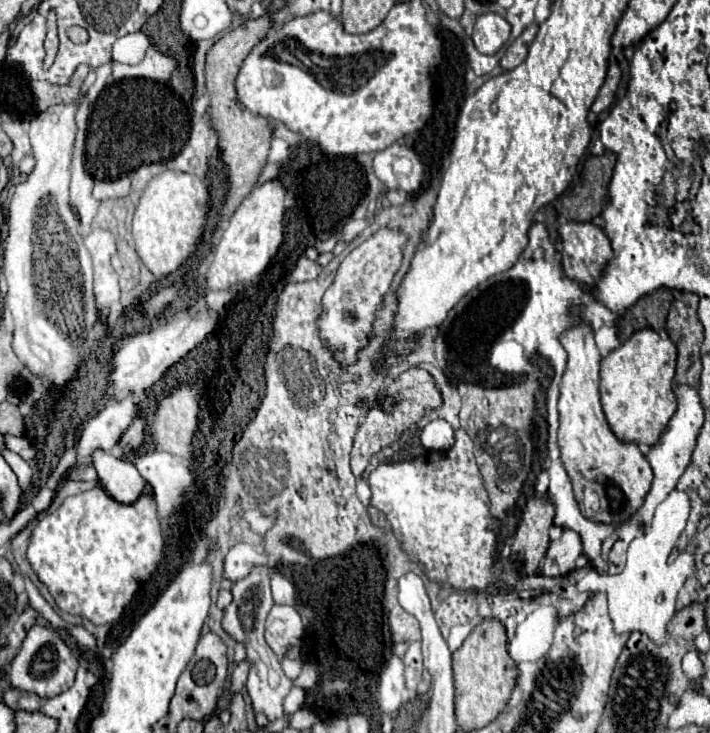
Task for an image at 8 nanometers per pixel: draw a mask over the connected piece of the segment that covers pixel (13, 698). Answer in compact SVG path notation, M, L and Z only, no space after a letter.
M10 689L4 693L4 701L6 705L10 705L12 709L26 709L26 711L38 711L40 705L44 705L44 701L48 701L46 697L36 697L36 693L28 693L22 689Z

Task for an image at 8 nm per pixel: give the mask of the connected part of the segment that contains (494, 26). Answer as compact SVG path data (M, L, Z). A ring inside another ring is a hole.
M486 13L482 17L478 17L476 25L474 25L474 45L480 53L486 55L494 55L510 37L510 25L506 21L506 17L498 15L498 13Z

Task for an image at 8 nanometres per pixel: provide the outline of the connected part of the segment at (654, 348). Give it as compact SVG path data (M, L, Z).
M652 329L636 331L624 345L614 349L600 365L600 397L602 409L620 441L644 443L648 447L660 441L660 433L668 429L672 413L676 413L676 393L672 387L676 371L676 345L662 339Z

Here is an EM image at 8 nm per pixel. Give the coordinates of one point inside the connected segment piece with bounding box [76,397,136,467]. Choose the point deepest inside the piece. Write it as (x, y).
(103, 431)

